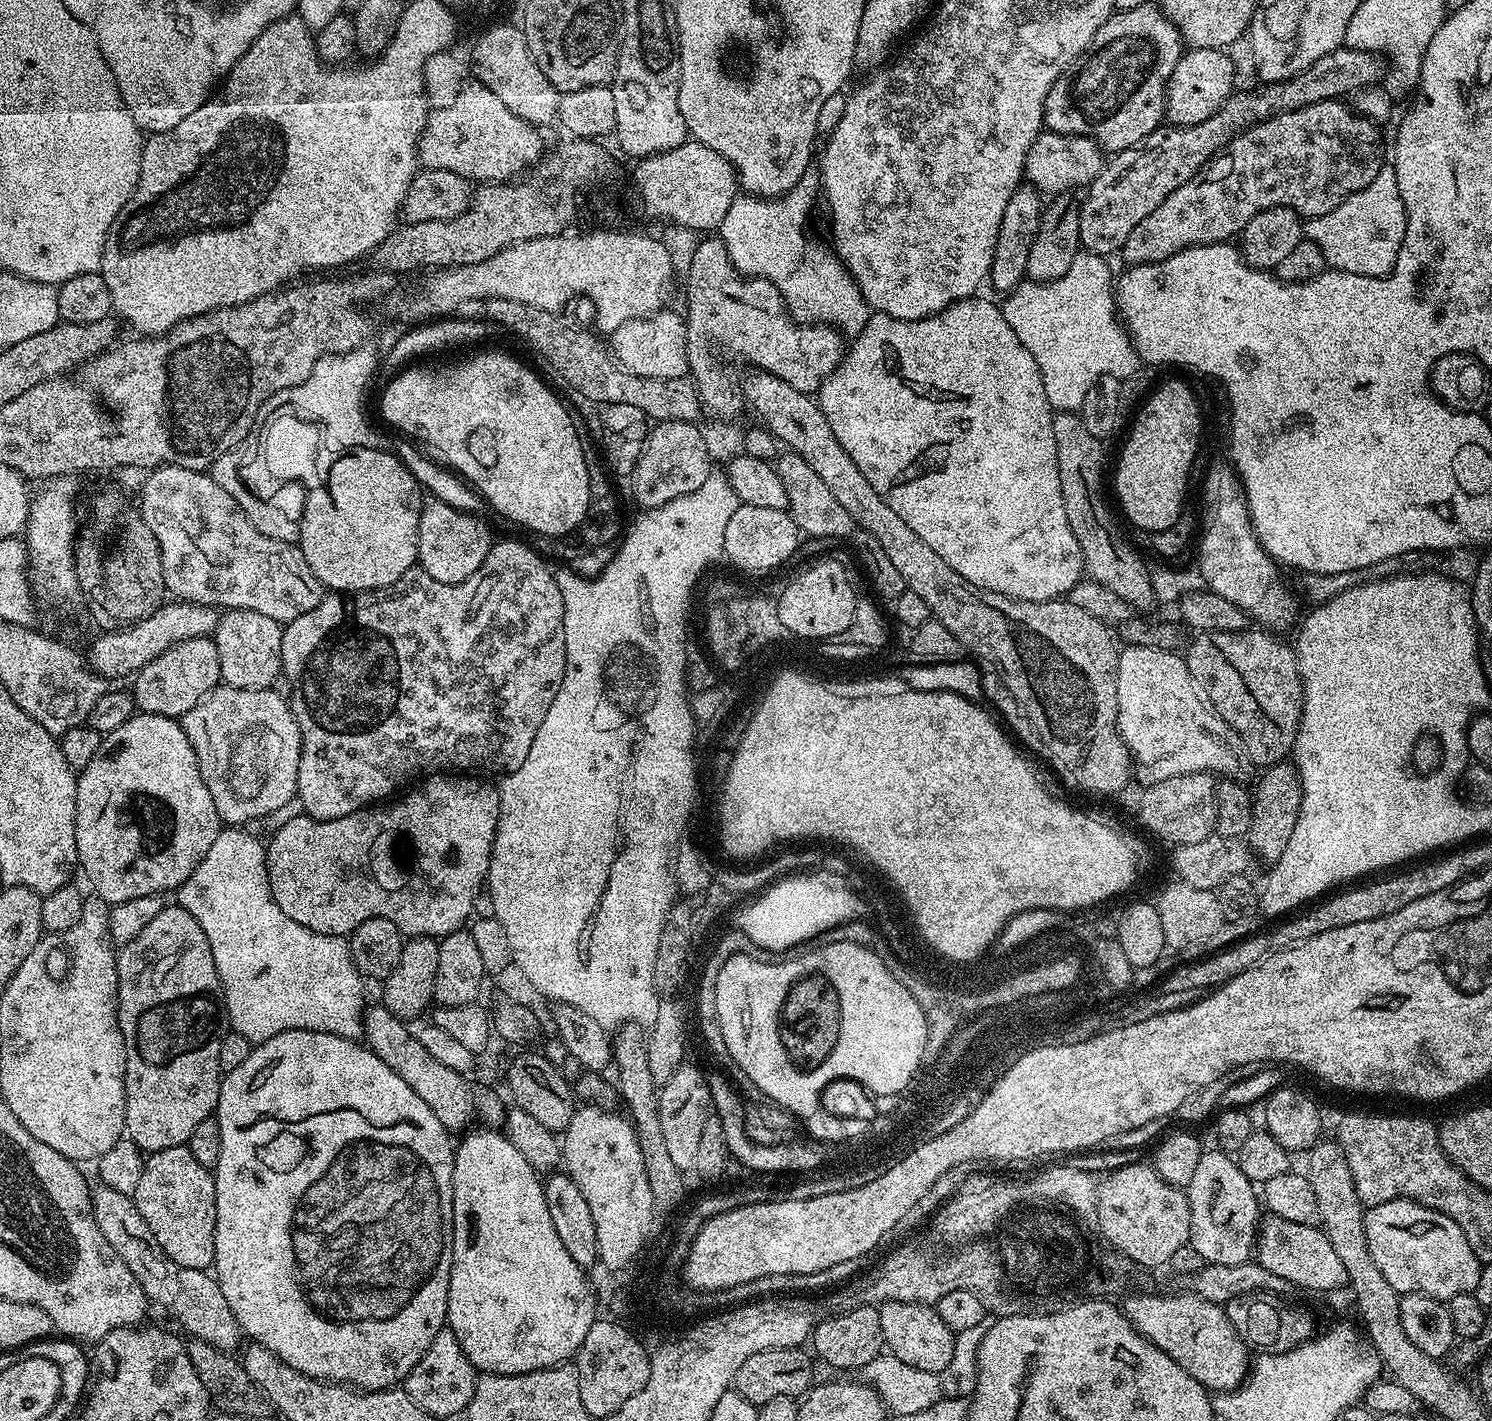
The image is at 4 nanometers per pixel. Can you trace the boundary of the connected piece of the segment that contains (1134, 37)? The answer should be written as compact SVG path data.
M1145 2L1142 6L1134 6L1134 10L1113 11L1111 18L1098 30L1098 34L1094 34L1092 47L1088 51L1083 52L1080 59L1067 72L1063 72L1056 79L1054 86L1050 86L1050 94L1046 94L1046 102L1044 103L1044 128L1057 132L1058 135L1088 136L1090 139L1095 140L1100 148L1108 154L1115 154L1127 148L1136 147L1155 128L1161 127L1162 121L1165 119L1164 95L1168 89L1170 74L1174 74L1174 66L1178 66L1178 62L1185 48L1184 41L1180 39L1180 32L1168 20L1168 17L1160 11L1159 3Z

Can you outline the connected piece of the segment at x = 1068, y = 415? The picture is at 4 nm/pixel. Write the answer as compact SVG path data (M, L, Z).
M1056 412L1052 417L1054 426L1054 446L1058 454L1058 478L1062 482L1062 502L1066 506L1066 522L1070 522L1070 530L1074 530L1074 538L1078 538L1078 546L1082 550L1084 571L1093 576L1108 592L1113 592L1120 600L1125 600L1132 610L1144 610L1154 604L1155 592L1151 586L1152 573L1145 557L1138 560L1124 546L1125 533L1120 533L1116 520L1110 509L1104 505L1104 492L1100 489L1100 479L1104 476L1105 445L1094 438L1091 427L1082 422L1079 414L1074 412Z

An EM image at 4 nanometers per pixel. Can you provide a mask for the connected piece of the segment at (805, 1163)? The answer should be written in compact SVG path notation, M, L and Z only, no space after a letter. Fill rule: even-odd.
M718 1072L707 1073L707 1085L710 1088L712 1109L715 1116L718 1117L722 1127L722 1134L725 1135L726 1146L729 1157L736 1163L736 1161L744 1168L762 1174L774 1174L780 1172L786 1174L788 1172L798 1172L800 1170L807 1170L808 1172L817 1169L819 1166L814 1162L814 1156L810 1152L804 1152L802 1148L798 1148L798 1142L795 1145L790 1143L780 1143L778 1145L762 1145L754 1143L745 1132L745 1099L743 1095L728 1082L727 1078Z

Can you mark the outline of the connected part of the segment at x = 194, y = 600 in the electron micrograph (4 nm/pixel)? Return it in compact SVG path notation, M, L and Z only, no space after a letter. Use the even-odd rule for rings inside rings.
M165 464L158 468L153 468L147 473L148 476L144 480L144 489L140 492L140 500L138 499L138 507L142 518L146 522L146 526L150 526L150 530L154 534L154 538L158 538L158 546L160 547L160 557L162 558L162 574L164 575L164 587L169 593L172 592L177 601L187 602L190 604L206 604L215 606L220 610L230 608L249 608L250 610L258 610L258 614L266 614L270 618L287 622L298 618L302 614L306 614L310 610L314 610L314 606L318 606L318 602L324 599L326 589L320 583L310 566L306 562L306 558L300 553L299 547L295 544L287 544L280 540L275 540L259 533L258 530L250 524L249 518L239 508L238 502L234 498L226 494L221 486L215 482L214 478L207 471L199 472L198 470L186 470L177 464Z

